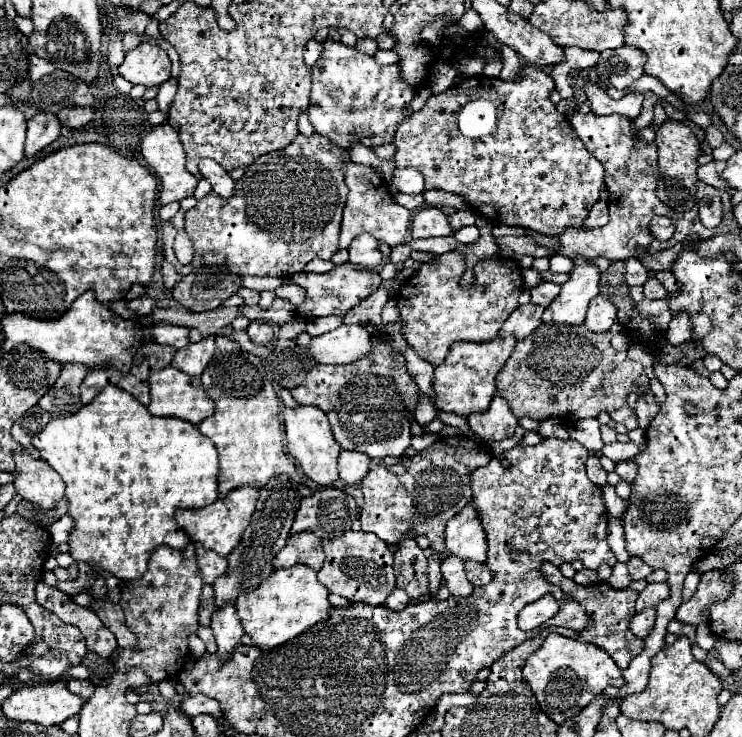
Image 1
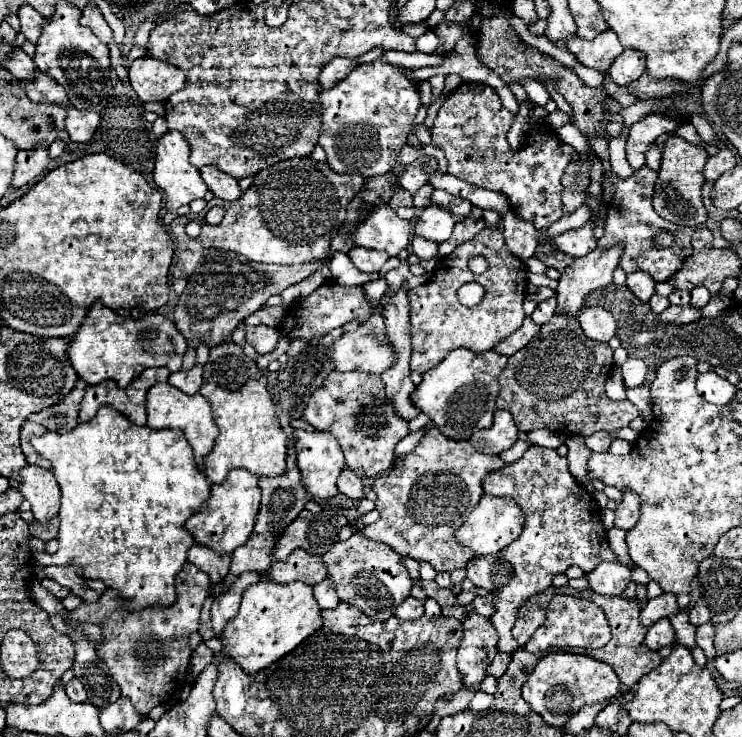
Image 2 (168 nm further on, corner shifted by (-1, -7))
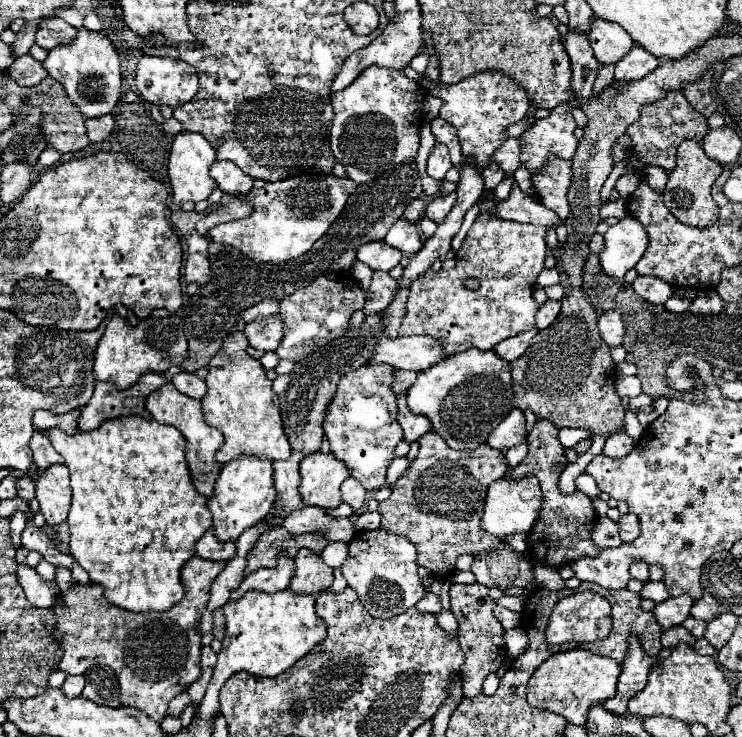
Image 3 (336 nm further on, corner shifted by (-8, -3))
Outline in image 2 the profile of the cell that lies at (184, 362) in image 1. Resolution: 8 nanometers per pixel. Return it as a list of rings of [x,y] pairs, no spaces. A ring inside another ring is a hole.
[[[194,365],[190,371],[178,371],[178,373],[172,373],[168,377],[168,383],[188,395],[194,395],[198,393],[200,385],[202,385],[202,367],[200,365]]]

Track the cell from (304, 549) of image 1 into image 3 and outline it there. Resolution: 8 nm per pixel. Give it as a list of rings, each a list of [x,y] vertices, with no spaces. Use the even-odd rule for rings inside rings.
[[[299,549],[295,555],[295,573],[289,589],[299,595],[315,595],[327,589],[333,581],[333,569],[309,549]]]

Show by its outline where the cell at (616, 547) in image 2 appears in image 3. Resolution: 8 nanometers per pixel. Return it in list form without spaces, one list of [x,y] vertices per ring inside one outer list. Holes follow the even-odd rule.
[[[633,561],[631,563],[631,577],[647,583],[649,581],[649,567],[647,567],[647,563],[645,561]]]

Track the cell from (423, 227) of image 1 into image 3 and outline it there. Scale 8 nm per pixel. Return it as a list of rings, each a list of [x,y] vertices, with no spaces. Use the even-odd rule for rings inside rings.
[[[451,193],[451,195],[443,195],[443,197],[435,197],[429,205],[427,205],[427,209],[425,209],[425,217],[429,217],[431,221],[435,221],[437,225],[439,223],[443,223],[445,221],[445,217],[447,217],[447,213],[453,209],[453,205],[455,205],[455,193]]]

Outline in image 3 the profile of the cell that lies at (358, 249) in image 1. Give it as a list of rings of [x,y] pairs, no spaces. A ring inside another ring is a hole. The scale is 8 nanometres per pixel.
[[[383,241],[365,243],[357,249],[357,259],[365,265],[369,265],[373,271],[391,271],[395,265],[399,265],[399,259],[403,253],[395,247],[389,247]]]

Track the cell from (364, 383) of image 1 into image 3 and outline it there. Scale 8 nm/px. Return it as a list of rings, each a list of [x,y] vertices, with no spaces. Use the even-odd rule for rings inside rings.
[[[363,365],[359,369],[353,369],[351,373],[345,373],[339,379],[339,389],[335,391],[335,397],[331,399],[331,405],[327,407],[327,417],[323,423],[325,435],[331,445],[331,453],[339,457],[351,477],[363,483],[365,489],[381,489],[385,485],[385,473],[395,457],[395,447],[403,439],[403,429],[397,425],[397,403],[395,403],[395,393],[391,389],[393,385],[393,369],[391,365]]]

